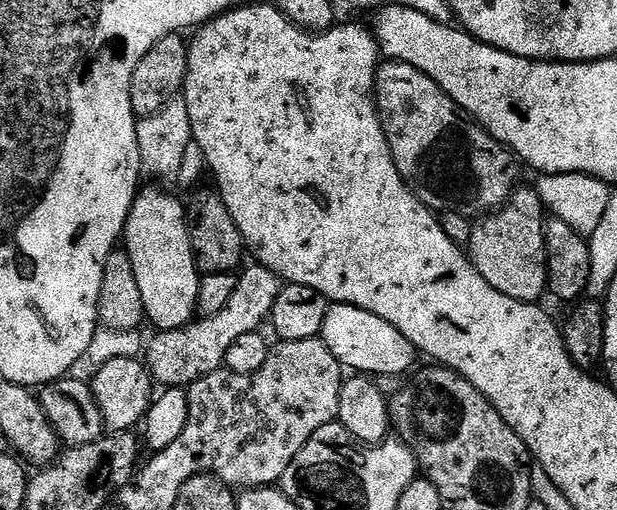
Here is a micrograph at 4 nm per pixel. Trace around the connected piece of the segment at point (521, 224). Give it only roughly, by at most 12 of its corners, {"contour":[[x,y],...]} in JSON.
{"contour":[[516,189],[469,246],[505,296],[538,303],[547,284],[545,207]]}

